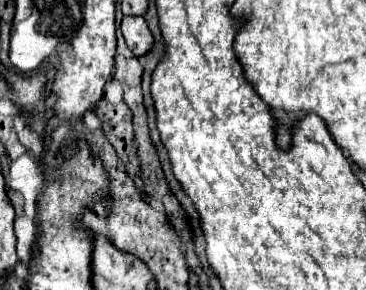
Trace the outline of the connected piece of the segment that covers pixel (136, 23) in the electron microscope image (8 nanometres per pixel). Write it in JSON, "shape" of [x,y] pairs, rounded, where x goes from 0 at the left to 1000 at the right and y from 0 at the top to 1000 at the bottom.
{"shape":[[[342,55],[331,76],[331,110],[342,124],[342,145],[352,172],[380,200],[396,193],[418,166],[418,117],[402,90],[402,76],[380,55]]]}

